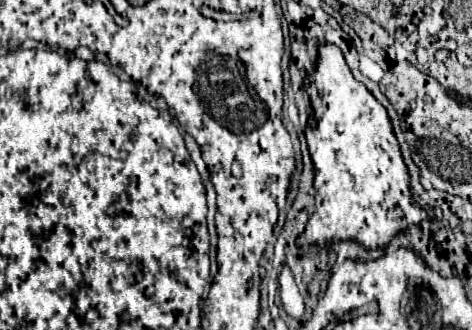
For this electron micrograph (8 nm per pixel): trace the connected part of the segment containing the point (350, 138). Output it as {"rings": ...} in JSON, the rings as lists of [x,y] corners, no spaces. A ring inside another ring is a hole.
{"rings":[[[322,42],[318,44],[318,58],[316,68],[310,74],[310,80],[314,80],[324,112],[316,116],[316,124],[312,128],[312,134],[306,134],[310,158],[314,164],[314,212],[306,222],[304,232],[298,236],[298,246],[318,246],[328,248],[334,242],[358,242],[366,250],[384,250],[390,240],[408,230],[408,226],[420,224],[422,220],[440,220],[442,210],[440,208],[422,208],[412,200],[410,192],[410,174],[408,166],[404,164],[398,138],[392,128],[392,120],[386,112],[386,108],[372,96],[372,92],[362,84],[356,82],[342,50],[336,44]],[[394,212],[394,218],[388,214]]]}

